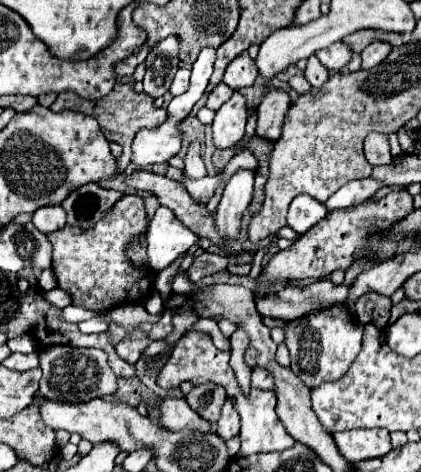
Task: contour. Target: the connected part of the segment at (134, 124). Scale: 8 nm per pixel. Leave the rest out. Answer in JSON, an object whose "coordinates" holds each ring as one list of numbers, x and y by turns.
{"coordinates":[[117,83,109,95,105,95,105,97,101,97,97,101,79,99,79,95,75,95,71,91,69,93,59,93,55,103,49,109,51,111,79,111,79,113,91,115,91,117,95,117,99,121,101,131,105,133,105,137,123,147,123,153,115,163,115,177,125,173,125,169,129,165,129,157,123,157,123,155,131,153,131,141,135,137,135,131,139,131,141,127,155,127,155,125,159,125,159,123,163,123,167,119,167,111,163,107,161,109,153,107,153,99,147,97,145,93,135,93,131,83,125,83,125,85]]}

